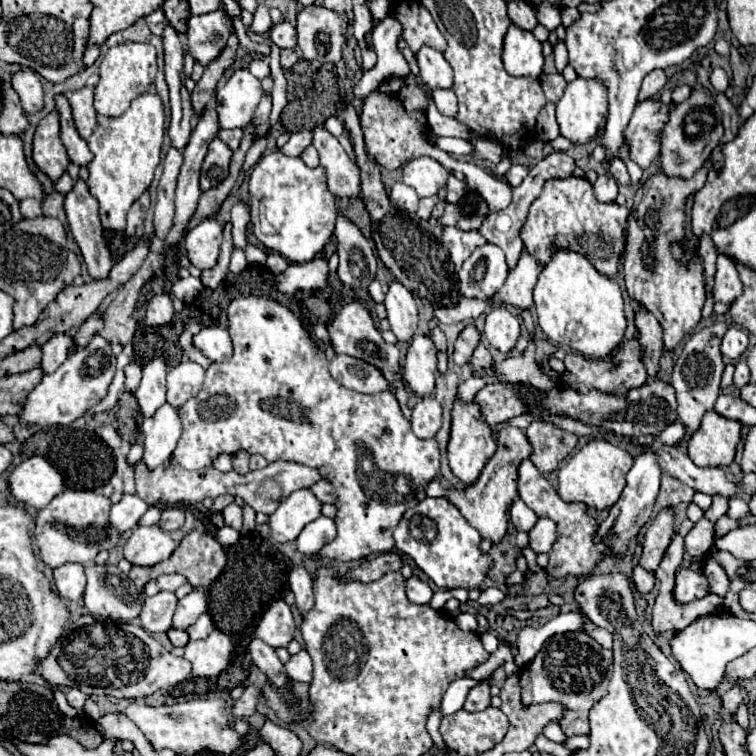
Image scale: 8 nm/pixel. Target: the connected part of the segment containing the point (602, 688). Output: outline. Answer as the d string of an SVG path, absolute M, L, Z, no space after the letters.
M573 631L563 635L553 635L547 639L521 675L521 699L523 705L535 705L535 703L547 703L555 701L563 707L563 719L559 719L559 725L565 735L589 735L589 711L591 707L607 695L607 683L611 679L611 665L613 665L613 653L609 649L603 649L591 635L585 631Z

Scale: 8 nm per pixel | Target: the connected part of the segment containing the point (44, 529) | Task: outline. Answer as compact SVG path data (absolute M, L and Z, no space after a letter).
M63 489L47 507L43 507L37 517L35 517L35 539L39 547L39 557L41 561L55 569L65 563L87 563L95 559L95 555L103 549L113 549L119 543L119 533L109 525L107 515L109 515L111 501L103 495L97 495L95 491L75 491L75 489Z

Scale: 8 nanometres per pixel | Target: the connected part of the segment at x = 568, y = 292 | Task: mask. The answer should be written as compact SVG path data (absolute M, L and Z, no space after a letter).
M563 249L555 251L551 263L543 267L533 295L539 325L557 345L591 359L609 357L621 345L627 327L621 289L615 281L601 275L583 255Z

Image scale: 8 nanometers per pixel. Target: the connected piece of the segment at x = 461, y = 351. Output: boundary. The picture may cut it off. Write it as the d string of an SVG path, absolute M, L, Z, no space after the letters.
M471 323L459 333L459 337L455 341L455 349L453 349L453 361L457 365L467 365L469 363L475 347L479 345L479 337L481 337L479 331Z

